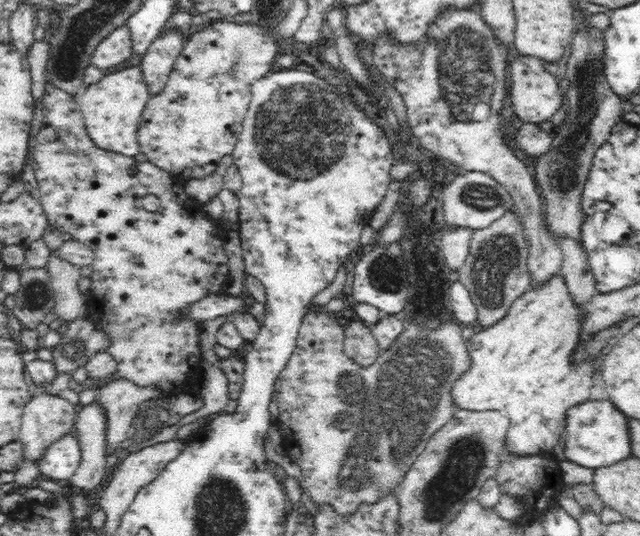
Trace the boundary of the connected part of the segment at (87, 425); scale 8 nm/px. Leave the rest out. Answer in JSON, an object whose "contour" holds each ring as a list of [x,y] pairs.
{"contour":[[[92,399],[88,406],[79,406],[77,418],[75,418],[74,435],[78,439],[79,449],[81,449],[81,464],[77,468],[76,474],[69,479],[70,488],[88,494],[97,491],[107,469],[107,418],[105,410],[96,399]]]}

